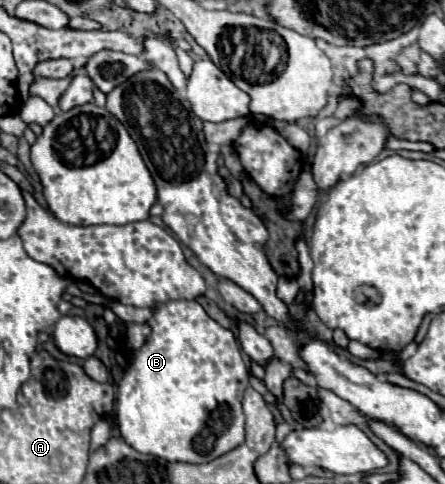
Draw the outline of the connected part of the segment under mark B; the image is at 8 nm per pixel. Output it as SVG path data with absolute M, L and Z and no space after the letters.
M173 300L173 302L155 302L153 304L153 316L149 318L149 328L151 328L151 334L147 338L147 342L135 352L133 356L133 362L129 366L129 370L123 374L119 386L117 386L116 396L116 421L119 423L119 432L121 432L121 438L135 450L139 450L141 454L153 454L157 458L163 458L167 462L189 462L189 464L205 464L205 462L211 462L223 454L227 454L229 450L237 448L239 444L245 442L245 416L243 416L243 408L241 408L241 402L243 402L243 392L245 388L249 386L249 368L245 366L243 362L243 356L241 356L241 346L235 338L235 334L227 328L223 328L221 324L217 324L205 310L199 302L195 300Z

